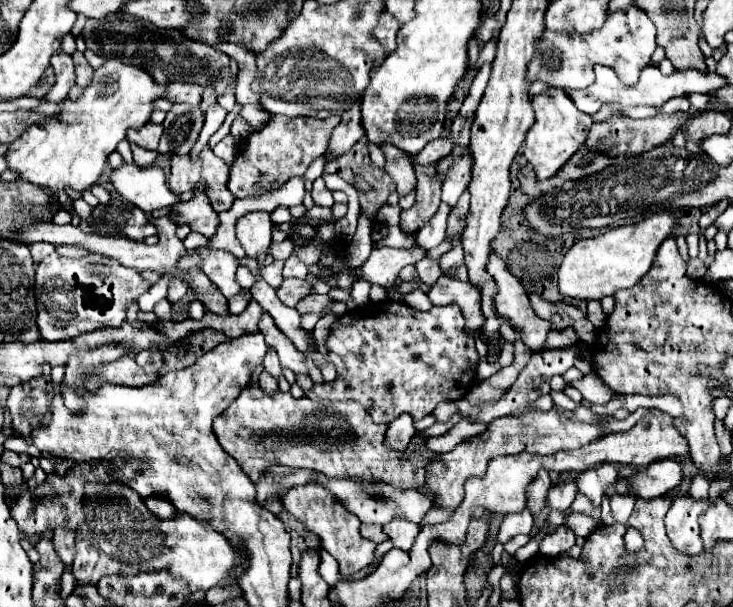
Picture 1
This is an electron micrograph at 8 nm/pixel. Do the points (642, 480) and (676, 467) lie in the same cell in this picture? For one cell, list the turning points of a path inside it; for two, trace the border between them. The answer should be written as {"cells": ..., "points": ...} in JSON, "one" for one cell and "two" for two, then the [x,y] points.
{"cells":"one","points":[[649,487]]}

